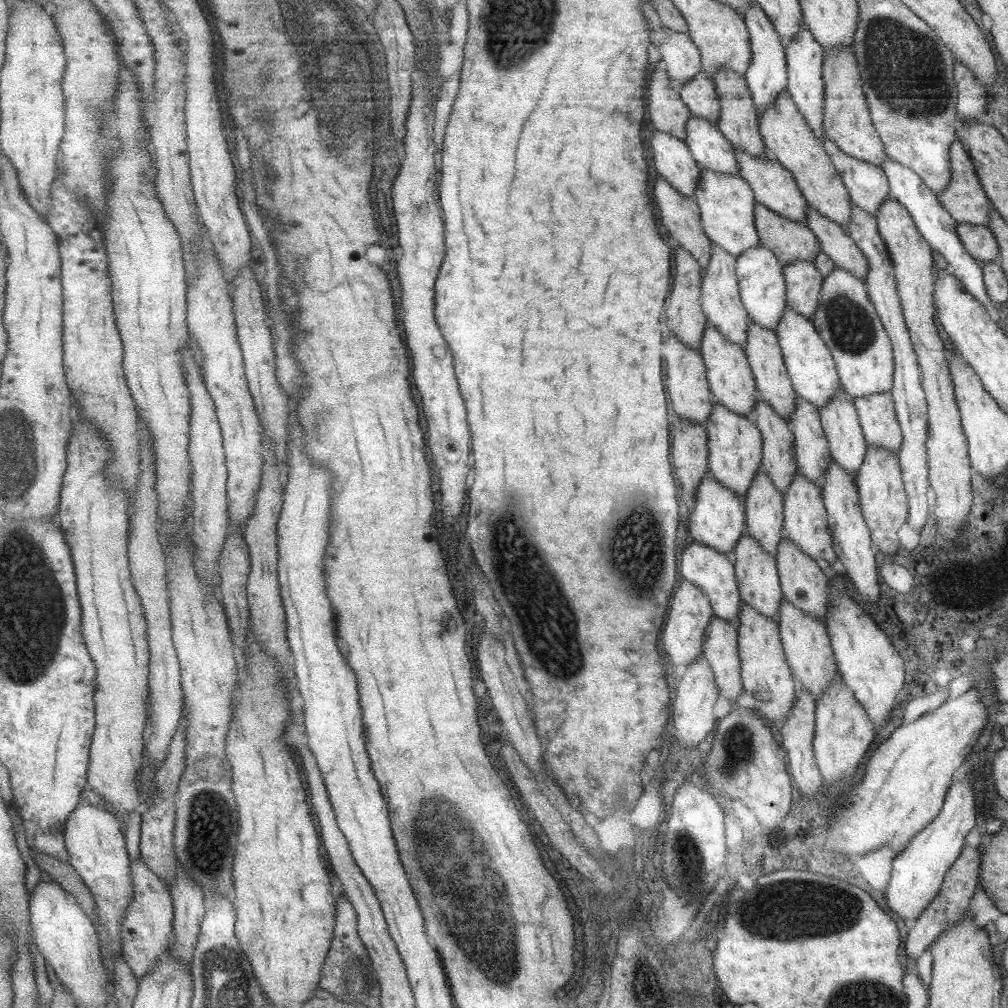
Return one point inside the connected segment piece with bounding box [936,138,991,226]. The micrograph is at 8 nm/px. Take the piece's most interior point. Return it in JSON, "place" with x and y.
{"place":[963,198]}

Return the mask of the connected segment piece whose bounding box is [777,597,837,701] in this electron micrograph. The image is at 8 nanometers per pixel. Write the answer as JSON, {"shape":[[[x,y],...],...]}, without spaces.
{"shape":[[[784,597],[778,604],[777,623],[785,662],[792,670],[793,678],[796,682],[801,683],[809,691],[809,696],[816,701],[837,673],[826,627],[818,618],[803,613],[802,610],[791,605]]]}

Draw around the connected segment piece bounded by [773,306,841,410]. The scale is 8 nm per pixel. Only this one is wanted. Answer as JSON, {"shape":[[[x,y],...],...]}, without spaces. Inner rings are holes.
{"shape":[[[783,309],[773,330],[779,343],[783,362],[793,390],[810,405],[819,410],[840,388],[840,380],[829,349],[815,330],[811,320],[794,310]]]}

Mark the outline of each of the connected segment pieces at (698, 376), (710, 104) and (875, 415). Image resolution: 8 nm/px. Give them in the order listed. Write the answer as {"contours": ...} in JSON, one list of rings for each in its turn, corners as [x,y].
{"contours":[[[[671,333],[663,340],[661,358],[665,361],[665,390],[678,417],[702,425],[716,403],[706,381],[706,370],[697,349],[682,345]]],[[[699,71],[691,81],[679,85],[679,98],[694,117],[715,123],[720,113],[719,99],[714,82],[703,71]]],[[[890,391],[852,399],[867,446],[897,454],[902,436]]]]}

